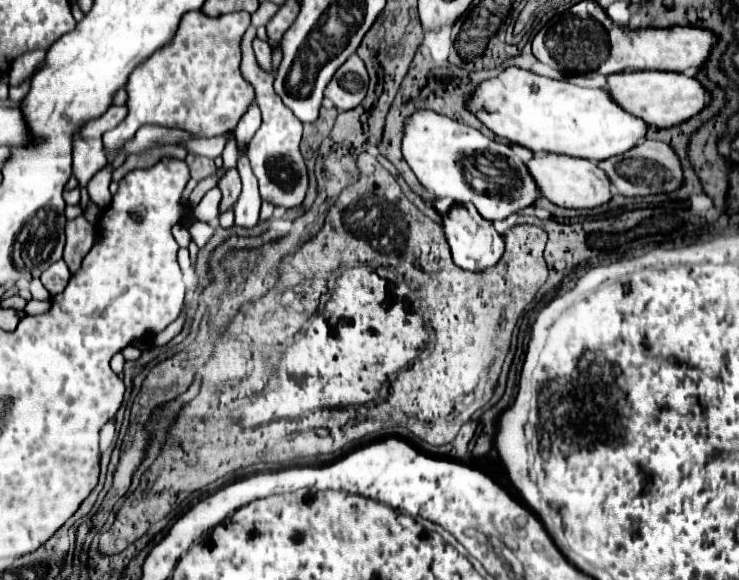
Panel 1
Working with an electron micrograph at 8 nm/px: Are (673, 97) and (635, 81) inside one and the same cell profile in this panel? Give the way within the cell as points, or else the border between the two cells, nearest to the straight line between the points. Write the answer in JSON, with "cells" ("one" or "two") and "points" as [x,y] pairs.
{"cells":"one","points":[[653,92]]}

